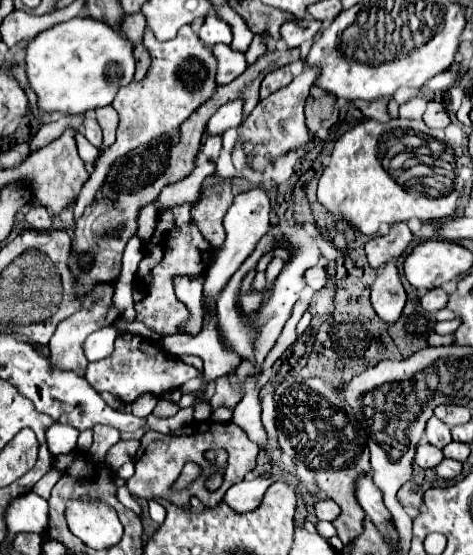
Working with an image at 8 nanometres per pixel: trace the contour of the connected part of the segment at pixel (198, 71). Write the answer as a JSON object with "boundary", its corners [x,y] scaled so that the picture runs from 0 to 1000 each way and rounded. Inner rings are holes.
{"boundary":[[[387,45],[387,52],[374,59],[370,70],[336,77],[328,63],[307,52],[302,81],[315,92],[319,117],[311,135],[294,150],[273,150],[268,157],[256,157],[247,175],[239,178],[239,193],[252,204],[252,229],[247,229],[247,254],[218,268],[205,294],[201,308],[192,312],[192,323],[184,337],[167,348],[167,359],[154,369],[154,387],[159,398],[175,387],[175,380],[197,366],[197,351],[205,341],[222,330],[230,305],[252,283],[264,283],[273,272],[290,268],[294,261],[307,261],[323,250],[357,250],[362,258],[378,254],[378,229],[383,222],[429,186],[438,186],[455,160],[459,160],[459,110],[455,99],[446,95],[446,85],[438,85],[421,63],[404,52],[404,45]]]}

